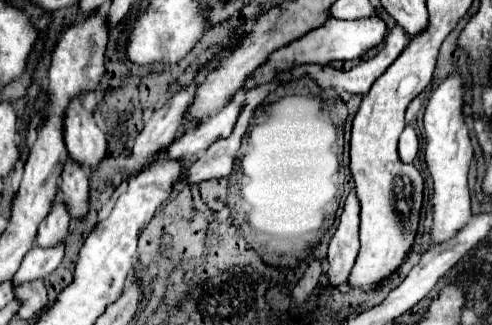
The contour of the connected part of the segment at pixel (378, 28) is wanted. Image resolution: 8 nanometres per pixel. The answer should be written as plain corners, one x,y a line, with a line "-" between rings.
377,16
373,18
365,18
365,20
351,20
351,22
343,22
343,20
333,20
329,18
325,22
325,26
315,28
311,32
307,32
305,36
293,40
291,44
279,48
273,52
273,56
269,56
269,60
265,64
261,64
261,68
257,68
247,80
245,80
245,88
255,88
259,84
271,82
275,80
275,76
283,70
291,70
293,66
301,66
301,64
331,64
335,60
355,60
359,56
363,56
369,48
381,44
381,40
385,38
385,22

